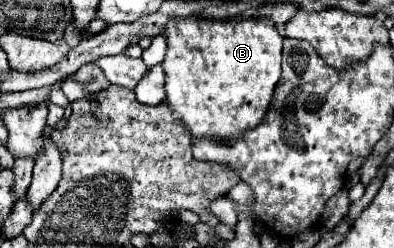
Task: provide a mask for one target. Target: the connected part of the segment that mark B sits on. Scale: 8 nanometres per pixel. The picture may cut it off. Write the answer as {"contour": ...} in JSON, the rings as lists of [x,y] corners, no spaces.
{"contour":[[[177,17],[163,29],[167,55],[163,59],[167,103],[193,137],[235,139],[263,121],[273,89],[281,77],[283,35],[269,17],[219,21]]]}

